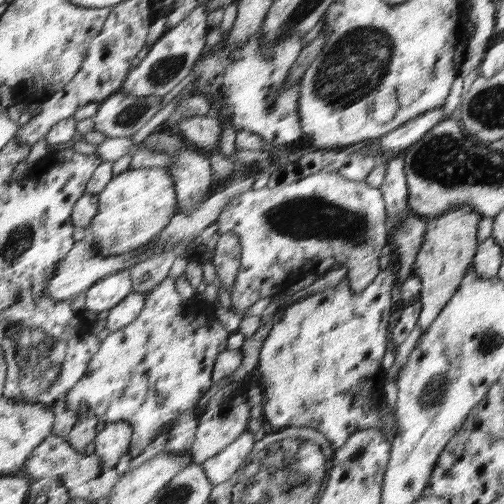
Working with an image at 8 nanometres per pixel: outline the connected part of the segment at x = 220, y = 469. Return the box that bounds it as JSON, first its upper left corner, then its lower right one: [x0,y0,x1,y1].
[203,431,254,484]

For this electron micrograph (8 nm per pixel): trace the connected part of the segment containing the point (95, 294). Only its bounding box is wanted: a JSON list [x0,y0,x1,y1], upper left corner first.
[85,271,135,312]

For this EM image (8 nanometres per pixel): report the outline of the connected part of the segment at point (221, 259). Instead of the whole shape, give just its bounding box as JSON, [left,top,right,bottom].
[212,232,241,291]

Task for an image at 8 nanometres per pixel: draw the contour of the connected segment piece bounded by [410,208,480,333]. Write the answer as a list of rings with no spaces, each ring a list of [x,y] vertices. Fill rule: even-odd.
[[[449,208],[446,214],[430,218],[426,225],[422,250],[416,254],[410,272],[421,280],[422,310],[417,322],[422,333],[439,317],[452,296],[458,292],[458,286],[460,286],[460,282],[468,270],[468,264],[474,258],[476,246],[478,246],[478,240],[476,240],[478,220],[480,220],[480,214],[476,214],[470,208],[456,208],[456,210]]]

